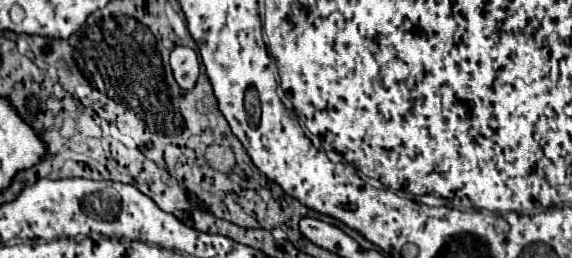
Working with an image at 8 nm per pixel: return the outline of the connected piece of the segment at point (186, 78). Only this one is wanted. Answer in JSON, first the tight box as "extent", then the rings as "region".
{"extent":[171,46,199,90],"region":[[[177,46],[171,52],[171,70],[173,70],[177,84],[183,90],[191,90],[199,78],[199,60],[197,60],[195,50]]]}

